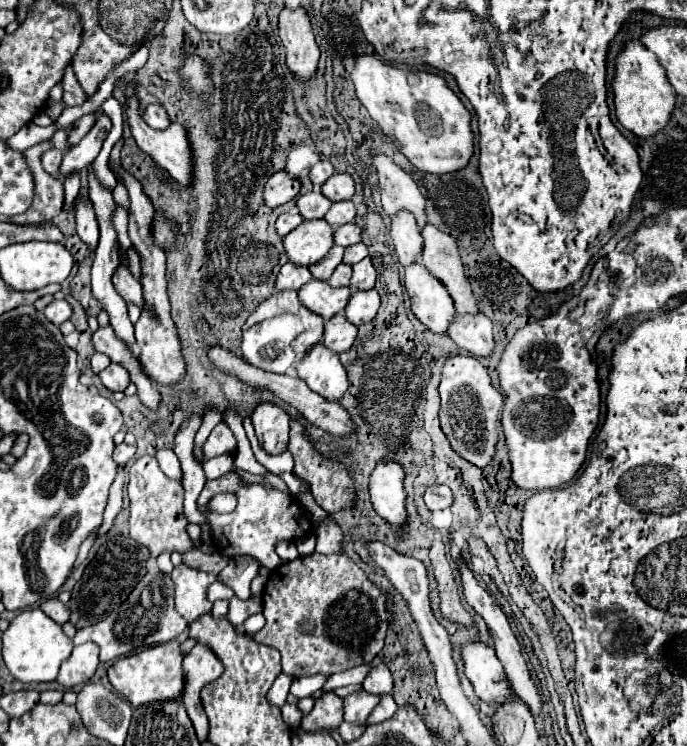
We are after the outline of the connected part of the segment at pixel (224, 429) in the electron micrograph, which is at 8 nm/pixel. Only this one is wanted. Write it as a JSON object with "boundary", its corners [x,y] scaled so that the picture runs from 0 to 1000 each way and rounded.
{"boundary":[[[320,566],[309,576],[309,582],[303,584],[303,590],[300,590],[300,595],[294,601],[297,601],[297,617],[303,617],[309,611],[317,611],[317,609],[332,609],[332,606],[344,603],[344,590],[341,590],[338,576],[326,566]]]}

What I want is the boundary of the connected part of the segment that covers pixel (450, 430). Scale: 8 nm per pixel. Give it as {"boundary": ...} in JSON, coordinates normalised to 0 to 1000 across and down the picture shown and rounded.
{"boundary":[[[661,475],[661,477],[652,477],[649,485],[646,485],[646,493],[643,493],[643,512],[638,517],[638,525],[640,525],[640,534],[643,534],[643,542],[640,542],[640,566],[643,566],[643,579],[649,582],[649,587],[655,590],[658,601],[672,611],[678,614],[681,619],[687,619],[690,625],[696,627],[707,627],[716,617],[716,609],[719,609],[719,595],[725,590],[725,582],[722,582],[722,563],[725,558],[731,555],[731,528],[716,517],[713,512],[713,504],[710,504],[710,496],[699,488],[696,480],[690,477],[675,477],[675,475]]]}

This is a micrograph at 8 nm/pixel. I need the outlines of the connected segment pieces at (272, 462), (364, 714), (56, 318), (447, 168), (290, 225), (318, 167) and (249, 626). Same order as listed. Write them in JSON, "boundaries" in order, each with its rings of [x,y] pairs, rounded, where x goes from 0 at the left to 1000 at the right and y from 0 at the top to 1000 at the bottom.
{"boundaries":[[[[364,560],[355,563],[355,574],[358,574],[358,582],[361,582],[361,590],[364,590],[364,595],[367,595],[367,603],[370,603],[373,617],[376,617],[387,630],[393,630],[393,633],[399,633],[399,635],[405,635],[405,638],[413,635],[413,633],[425,633],[428,619],[425,619],[425,609],[422,609],[422,606],[413,606],[413,609],[408,609],[408,611],[393,611],[393,609],[387,609],[387,606],[378,601],[373,584],[370,584],[370,574],[367,574],[367,563],[364,563]]],[[[527,925],[518,930],[501,933],[498,941],[501,941],[501,965],[504,968],[536,973],[536,957],[547,949],[553,936]]],[[[76,402],[67,413],[64,413],[64,424],[76,432],[76,434],[90,434],[102,426],[105,413],[96,402]]],[[[527,72],[518,78],[512,110],[536,153],[608,228],[649,233],[681,220],[690,204],[690,182],[684,174],[687,155],[643,102],[617,94],[597,97],[574,91],[544,72]]],[[[408,287],[402,295],[402,311],[408,316],[416,316],[422,308],[428,308],[440,298],[437,287]]],[[[466,214],[466,217],[460,217],[460,220],[451,225],[451,241],[454,241],[454,247],[457,247],[460,252],[466,252],[483,233],[486,233],[486,225],[483,225],[483,220],[475,217],[475,214]]],[[[374,822],[364,826],[355,835],[354,840],[360,850],[370,850],[376,847],[386,838],[387,831],[381,822]]]]}

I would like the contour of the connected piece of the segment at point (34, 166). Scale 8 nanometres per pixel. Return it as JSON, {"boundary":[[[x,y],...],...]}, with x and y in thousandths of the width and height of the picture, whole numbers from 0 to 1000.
{"boundary":[[[64,190],[64,193],[47,196],[38,201],[41,223],[44,223],[49,241],[52,241],[49,271],[47,271],[44,282],[12,292],[12,298],[26,300],[26,303],[64,303],[64,300],[79,300],[79,292],[90,284],[93,249],[87,241],[79,241],[73,233],[67,233],[58,223],[58,209],[73,198],[76,198],[76,193]]]}

